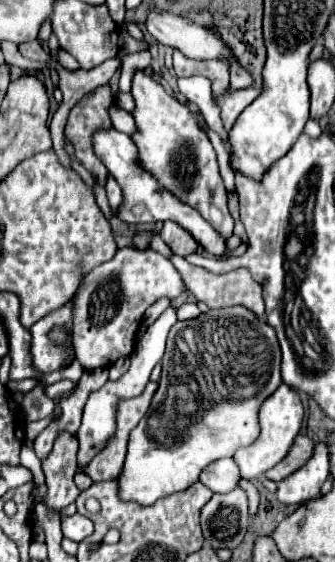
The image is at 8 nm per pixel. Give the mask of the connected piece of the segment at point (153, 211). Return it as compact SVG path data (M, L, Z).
M107 129L107 131L95 131L93 133L93 153L99 155L99 159L103 161L103 165L109 169L109 173L117 179L117 183L123 189L125 195L125 205L119 209L119 219L129 223L129 225L155 225L159 221L173 221L177 225L181 225L183 229L187 229L195 241L209 253L215 257L221 257L227 251L227 241L223 235L219 235L201 215L199 211L191 209L185 203L177 203L177 199L173 195L169 195L169 191L159 191L159 183L147 175L147 171L143 171L135 159L135 143L131 143L131 137L125 133L119 133L115 129Z

